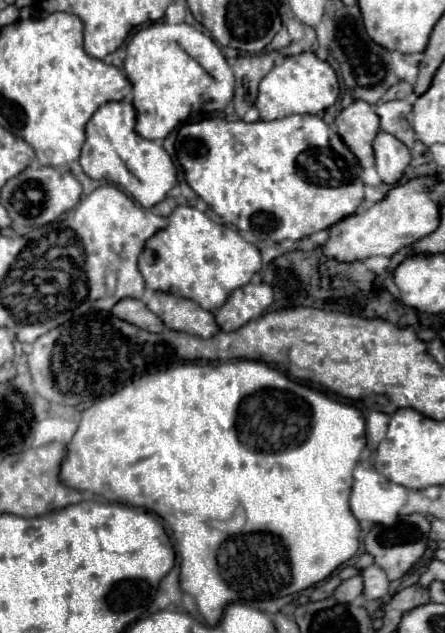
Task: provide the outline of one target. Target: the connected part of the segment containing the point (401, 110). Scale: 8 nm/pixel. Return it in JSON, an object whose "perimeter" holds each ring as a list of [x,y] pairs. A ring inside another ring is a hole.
{"perimeter":[[[413,96],[405,100],[383,102],[377,106],[377,114],[381,118],[381,130],[399,138],[407,148],[415,144],[415,132],[409,122],[409,114],[413,112]]]}

